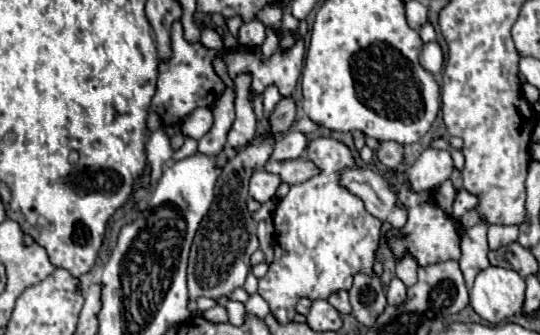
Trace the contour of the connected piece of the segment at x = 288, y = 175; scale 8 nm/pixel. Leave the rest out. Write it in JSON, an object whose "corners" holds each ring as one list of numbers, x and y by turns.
{"corners":[[303,154,303,158,295,158,295,162,271,162,269,160,265,170,273,172,273,174,279,174,281,180,289,186,305,182,307,178,319,174,319,168,305,154]]}

